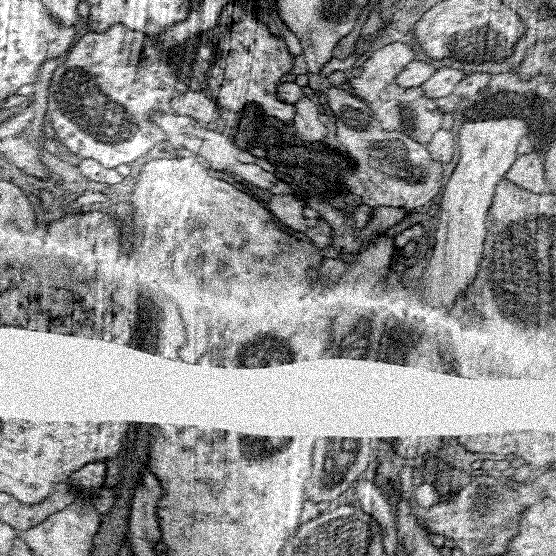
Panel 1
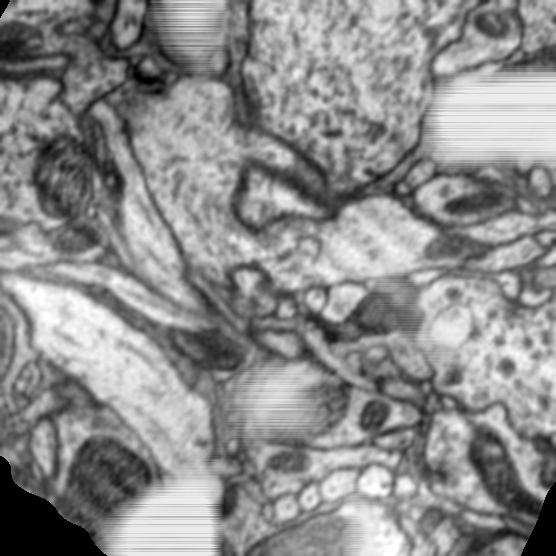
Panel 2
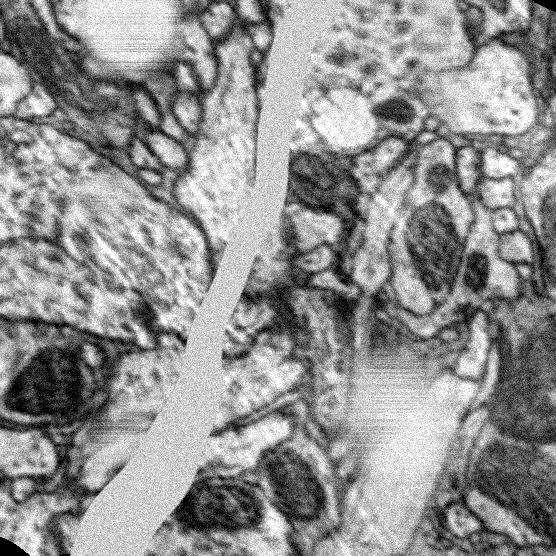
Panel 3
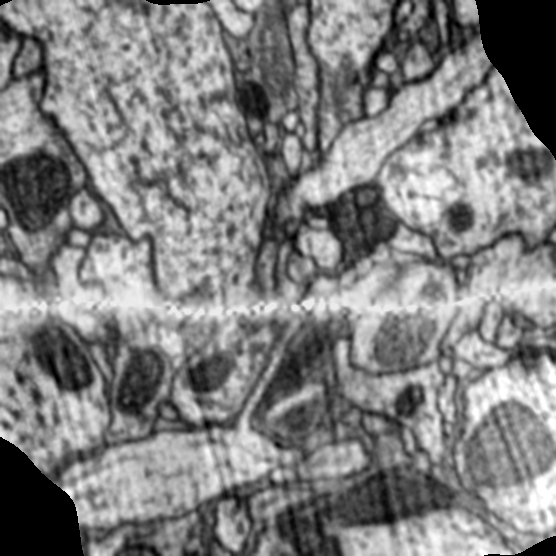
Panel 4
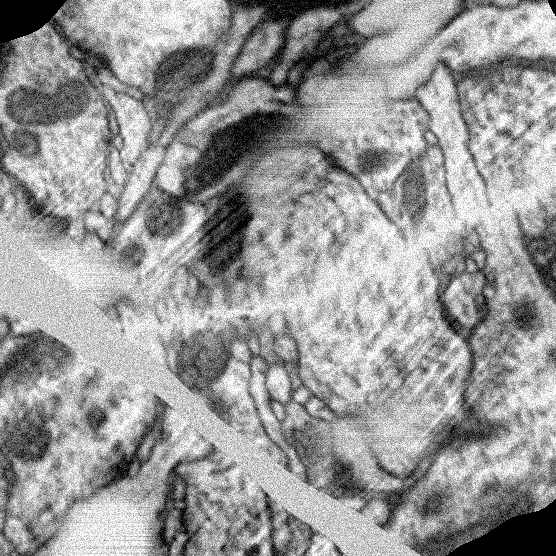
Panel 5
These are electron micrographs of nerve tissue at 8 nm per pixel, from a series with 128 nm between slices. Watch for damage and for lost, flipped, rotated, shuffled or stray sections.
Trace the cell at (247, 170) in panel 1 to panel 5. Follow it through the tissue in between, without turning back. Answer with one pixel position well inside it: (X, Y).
(216, 299)

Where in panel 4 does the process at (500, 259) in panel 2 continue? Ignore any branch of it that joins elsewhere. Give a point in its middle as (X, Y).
(418, 65)

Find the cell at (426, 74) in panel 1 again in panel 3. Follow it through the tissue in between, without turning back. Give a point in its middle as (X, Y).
(497, 165)

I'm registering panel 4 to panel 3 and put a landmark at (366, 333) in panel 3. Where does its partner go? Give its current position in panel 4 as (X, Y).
(294, 350)

